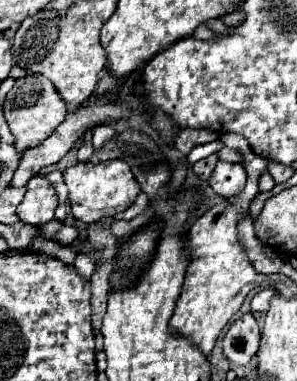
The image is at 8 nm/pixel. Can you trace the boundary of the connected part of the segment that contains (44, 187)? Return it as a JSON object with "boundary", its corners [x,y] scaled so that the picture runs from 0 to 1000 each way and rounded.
{"boundary":[[[114,462],[88,483],[88,514],[61,535],[54,562],[74,583],[108,593],[141,593],[182,577],[182,556],[195,541],[195,514],[182,488],[148,462]]]}

